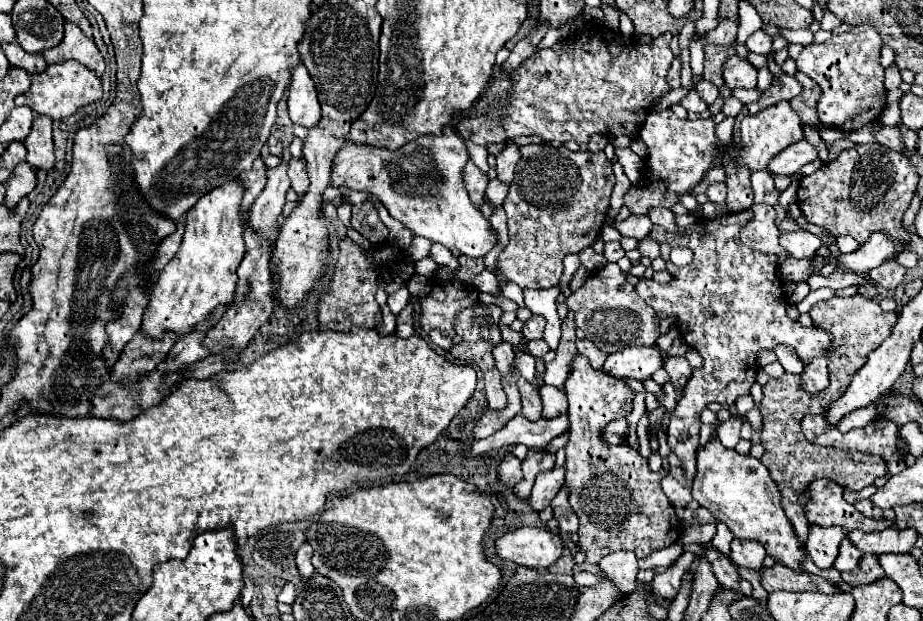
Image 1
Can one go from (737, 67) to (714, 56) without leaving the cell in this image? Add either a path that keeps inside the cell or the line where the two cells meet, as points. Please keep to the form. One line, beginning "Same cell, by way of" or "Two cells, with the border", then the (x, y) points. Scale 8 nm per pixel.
Two cells, with the border (725, 85), (725, 80), (723, 80), (722, 71), (724, 61), (727, 60), (727, 58), (736, 55)

